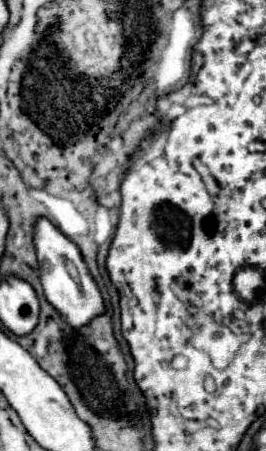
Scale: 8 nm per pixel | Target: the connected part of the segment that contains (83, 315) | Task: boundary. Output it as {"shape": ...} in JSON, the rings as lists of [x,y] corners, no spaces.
{"shape":[[[37,218],[33,244],[37,248],[37,260],[41,268],[41,284],[45,298],[63,314],[63,318],[73,326],[85,326],[93,316],[103,314],[103,298],[89,276],[89,270],[81,258],[81,252],[75,242],[71,242],[61,230],[57,230],[47,218]]]}

